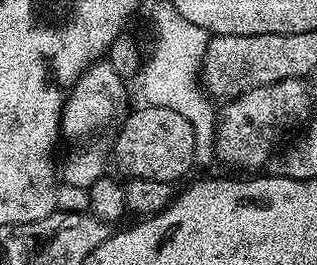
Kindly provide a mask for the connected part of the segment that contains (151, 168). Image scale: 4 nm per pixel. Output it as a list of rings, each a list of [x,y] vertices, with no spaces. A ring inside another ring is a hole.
[[[143,105],[142,110],[134,110],[122,122],[118,130],[118,139],[114,142],[114,158],[118,161],[120,169],[126,173],[127,179],[147,178],[160,180],[171,184],[177,183],[177,178],[182,178],[194,166],[194,149],[198,142],[194,139],[194,126],[187,115],[178,110],[160,108],[159,106]]]

